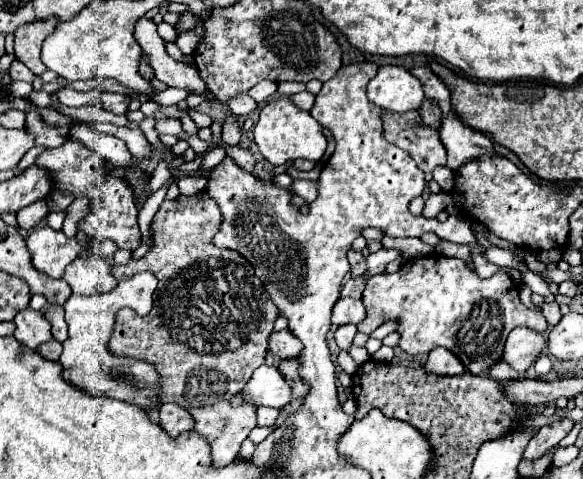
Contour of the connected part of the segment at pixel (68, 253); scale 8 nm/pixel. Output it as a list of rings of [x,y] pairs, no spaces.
[[[50,226],[34,228],[26,238],[26,246],[32,254],[32,266],[50,278],[62,278],[64,268],[82,252],[82,244],[76,238],[66,238],[64,232]]]

